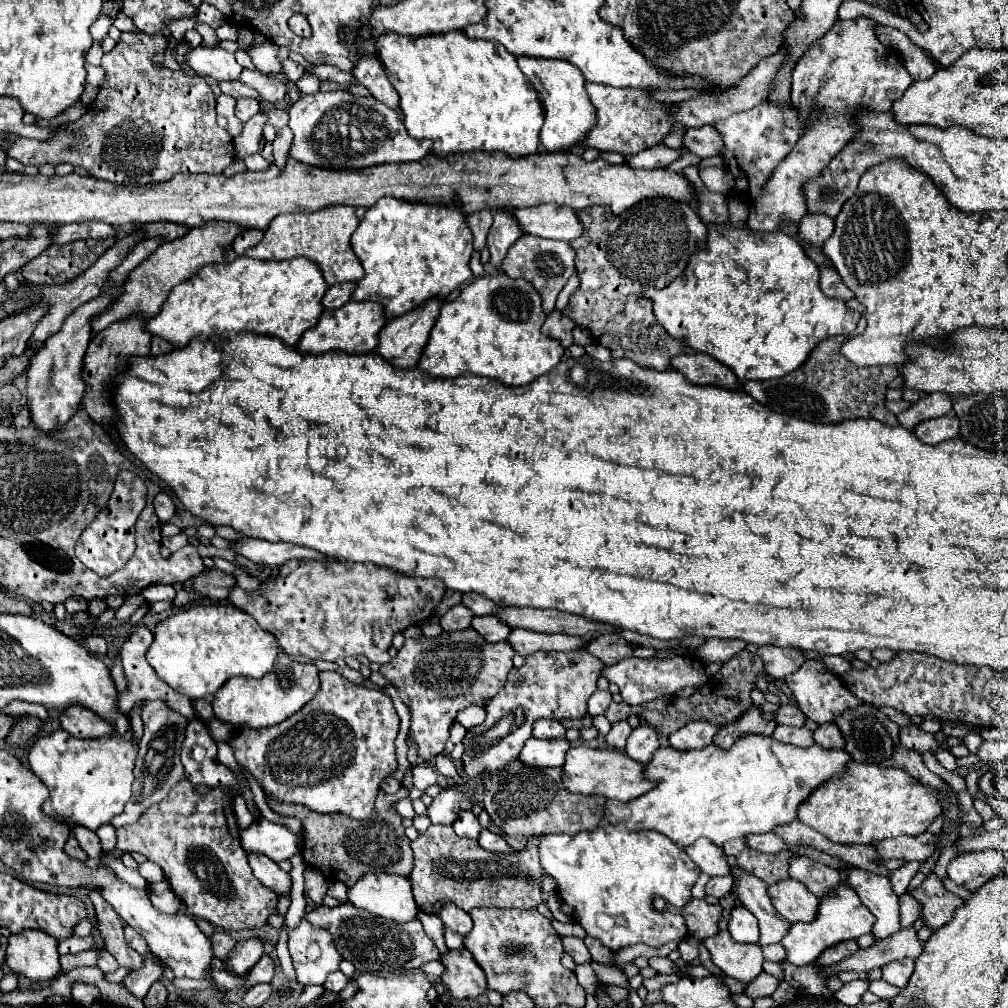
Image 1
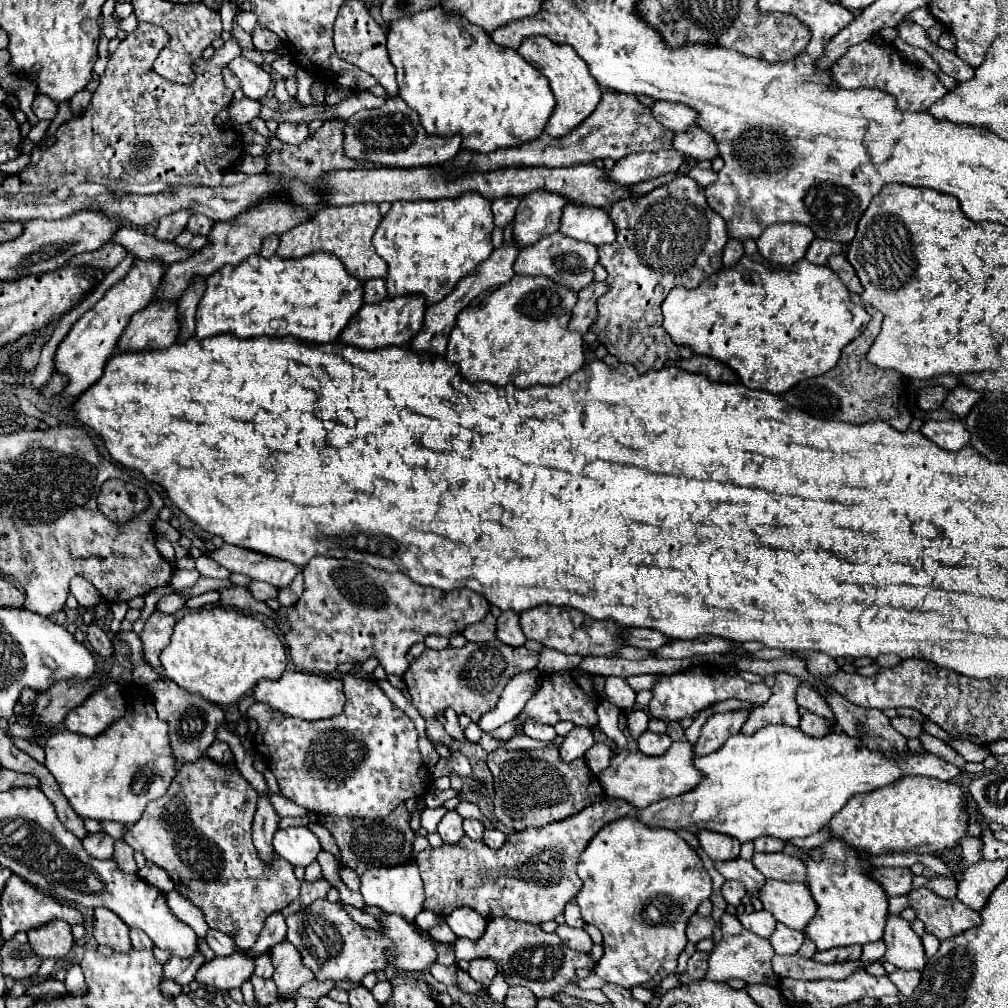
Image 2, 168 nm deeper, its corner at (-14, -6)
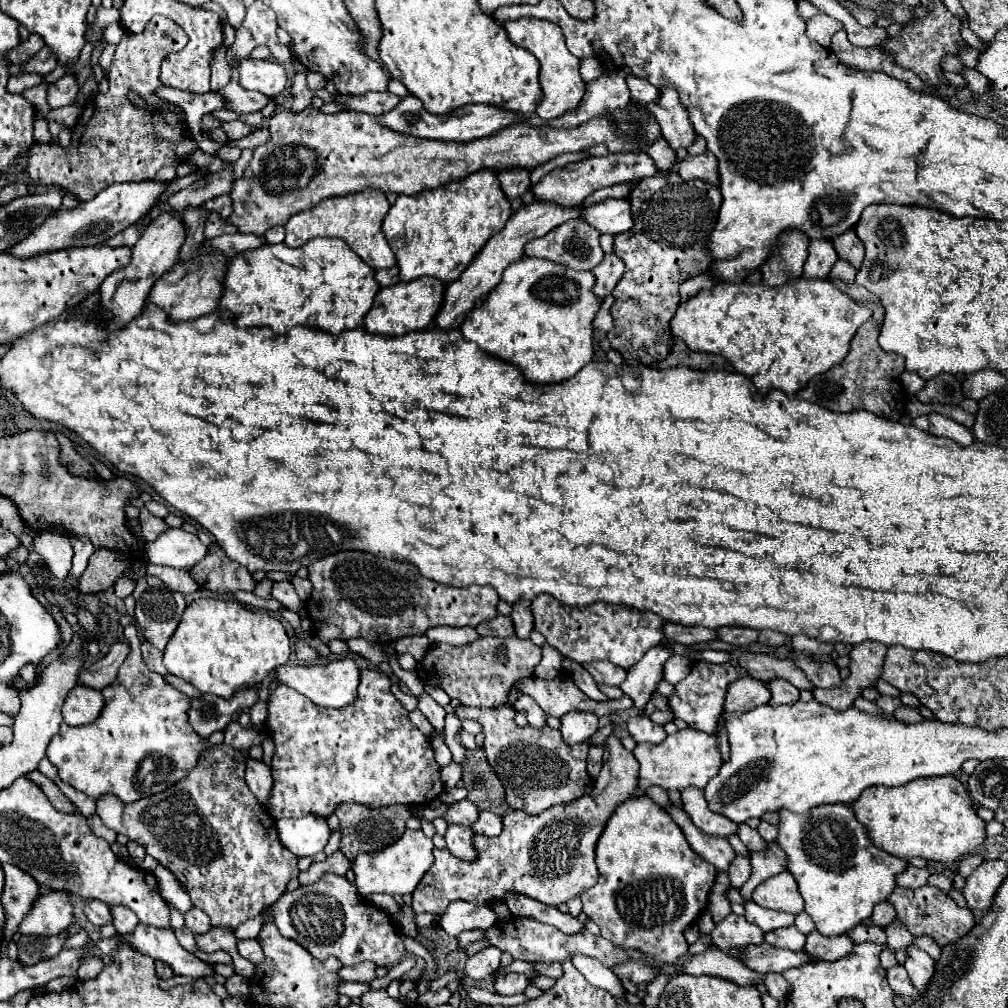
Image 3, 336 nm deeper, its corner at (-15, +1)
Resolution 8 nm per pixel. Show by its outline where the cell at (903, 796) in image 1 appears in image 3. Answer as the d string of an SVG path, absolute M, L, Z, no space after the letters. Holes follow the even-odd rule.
M954 775L922 777L900 787L868 787L868 791L864 791L852 807L854 807L856 819L866 825L874 845L906 861L912 857L922 857L926 861L954 863L970 855L974 849L978 849L986 839L986 831L984 831L986 823L976 815L966 787Z

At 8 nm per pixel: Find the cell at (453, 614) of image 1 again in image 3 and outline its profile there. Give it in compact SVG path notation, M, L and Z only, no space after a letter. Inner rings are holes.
M498 615L496 619L490 619L488 623L480 623L480 627L476 627L476 631L486 637L512 637L514 635L514 623L510 617Z

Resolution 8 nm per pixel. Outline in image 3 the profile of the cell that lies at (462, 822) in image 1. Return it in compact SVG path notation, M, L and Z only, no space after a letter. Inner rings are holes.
M464 799L464 801L458 801L458 803L452 803L448 807L448 811L444 813L444 821L446 823L458 823L458 825L472 825L476 821L476 815L478 815L478 807Z

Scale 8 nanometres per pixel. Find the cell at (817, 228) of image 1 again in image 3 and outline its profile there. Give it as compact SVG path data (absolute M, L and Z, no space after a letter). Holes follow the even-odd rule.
M814 239L810 241L810 255L804 263L804 279L824 279L830 275L832 265L836 263L838 255L828 239Z

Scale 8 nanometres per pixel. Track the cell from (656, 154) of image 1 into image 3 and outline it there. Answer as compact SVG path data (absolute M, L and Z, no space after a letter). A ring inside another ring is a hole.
M618 151L618 153L608 153L604 157L586 157L582 161L552 169L546 177L542 177L540 183L532 185L532 191L534 191L536 199L556 201L560 205L572 207L572 205L582 205L582 201L596 189L618 185L618 183L638 183L640 179L652 177L654 173L656 173L656 165L652 163L652 159L646 153Z

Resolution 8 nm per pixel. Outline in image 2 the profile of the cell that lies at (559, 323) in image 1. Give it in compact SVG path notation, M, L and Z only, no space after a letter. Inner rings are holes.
M597 282L597 284L589 284L585 290L579 292L579 300L573 308L571 320L569 320L569 330L579 332L579 334L587 334L589 326L593 324L593 320L597 318L597 298L607 292L607 284L605 282Z

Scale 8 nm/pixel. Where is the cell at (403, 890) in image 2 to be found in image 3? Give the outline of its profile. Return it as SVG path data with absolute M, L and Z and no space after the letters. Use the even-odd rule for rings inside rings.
M406 829L404 835L398 841L394 841L392 845L388 845L386 849L378 851L374 855L368 855L368 853L356 855L356 859L352 861L352 871L356 875L358 893L362 897L366 897L370 893L388 893L388 895L412 893L416 889L418 881L426 875L426 871L434 863L432 849L434 849L432 839L426 837L420 829L418 831Z

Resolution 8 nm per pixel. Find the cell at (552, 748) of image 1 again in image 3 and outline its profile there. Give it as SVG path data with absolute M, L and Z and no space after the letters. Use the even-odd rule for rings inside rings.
M568 713L560 717L560 731L568 745L588 741L598 729L598 717L594 713Z

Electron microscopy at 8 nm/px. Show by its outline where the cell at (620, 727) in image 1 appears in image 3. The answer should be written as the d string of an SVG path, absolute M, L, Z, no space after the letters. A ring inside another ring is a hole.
M668 643L652 647L636 665L628 669L626 681L620 685L620 689L632 697L636 709L644 709L652 693L656 691L656 685L662 681L664 663L672 657L672 647Z

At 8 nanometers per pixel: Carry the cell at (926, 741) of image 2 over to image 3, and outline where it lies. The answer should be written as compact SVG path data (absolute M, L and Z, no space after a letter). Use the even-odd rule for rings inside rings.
M908 705L898 707L896 713L894 713L894 717L900 719L900 721L904 721L904 723L914 723L914 721L922 721L924 719L916 707L908 707Z

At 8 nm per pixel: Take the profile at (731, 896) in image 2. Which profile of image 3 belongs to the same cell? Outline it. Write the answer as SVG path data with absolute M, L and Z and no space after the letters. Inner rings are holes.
M736 853L734 861L728 867L728 875L730 875L732 887L742 887L746 883L746 879L750 877L750 859Z

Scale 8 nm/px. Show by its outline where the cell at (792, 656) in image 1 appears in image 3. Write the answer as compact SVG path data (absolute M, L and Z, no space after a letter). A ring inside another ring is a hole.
M772 679L768 683L770 691L772 691L772 699L770 699L770 705L772 707L778 707L778 705L792 705L796 703L800 691L786 679Z

